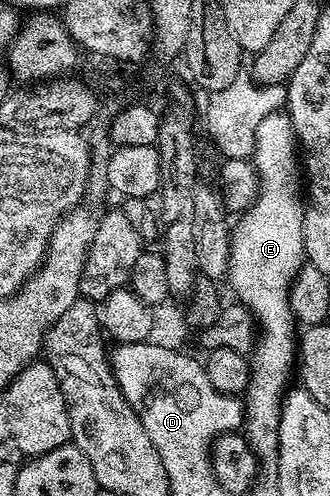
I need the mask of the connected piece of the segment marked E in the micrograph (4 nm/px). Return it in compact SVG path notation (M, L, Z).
M279 110L265 117L255 130L255 146L252 155L254 168L258 172L258 197L254 203L237 217L230 233L230 270L228 281L237 299L253 314L257 321L257 336L252 353L251 376L244 394L243 427L250 449L257 454L259 461L268 466L275 465L278 454L278 428L282 401L288 376L296 368L296 321L290 308L290 285L294 273L300 271L304 263L304 176L300 171L300 149L294 135L294 127L289 115Z

